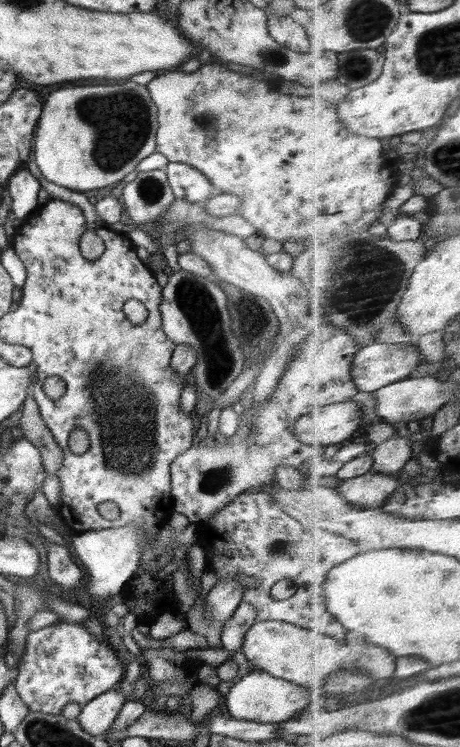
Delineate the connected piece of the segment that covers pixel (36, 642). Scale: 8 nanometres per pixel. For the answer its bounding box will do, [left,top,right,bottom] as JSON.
[14,622,124,715]

